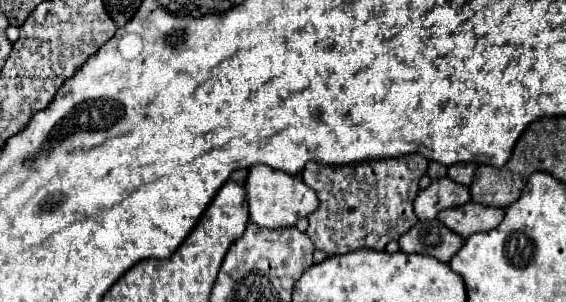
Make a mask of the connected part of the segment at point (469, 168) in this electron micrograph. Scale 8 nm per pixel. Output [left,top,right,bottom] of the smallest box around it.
[449,161,477,185]

